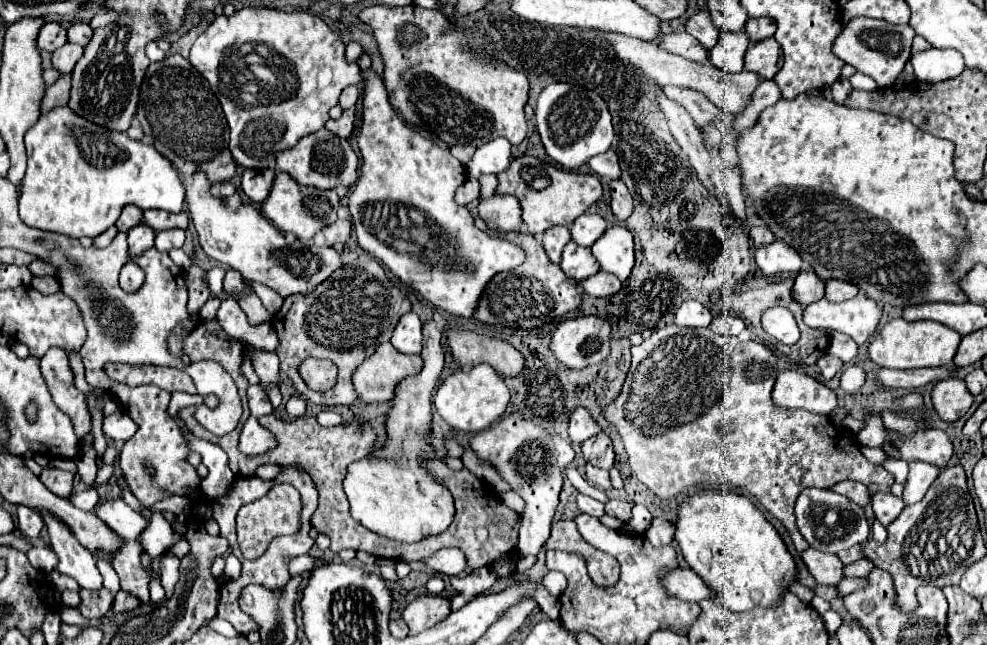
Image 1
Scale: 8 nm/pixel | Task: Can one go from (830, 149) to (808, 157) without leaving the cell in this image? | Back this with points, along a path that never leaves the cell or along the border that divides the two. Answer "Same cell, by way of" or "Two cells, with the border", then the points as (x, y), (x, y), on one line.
Same cell, by way of (819, 155)

